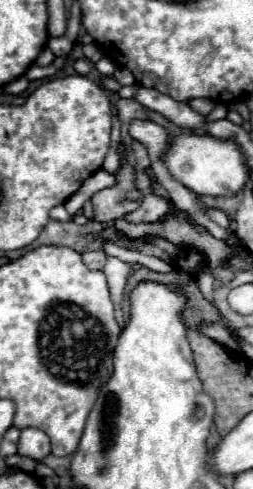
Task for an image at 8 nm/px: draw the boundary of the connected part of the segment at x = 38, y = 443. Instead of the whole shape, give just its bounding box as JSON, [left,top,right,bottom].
[19,428,51,460]

